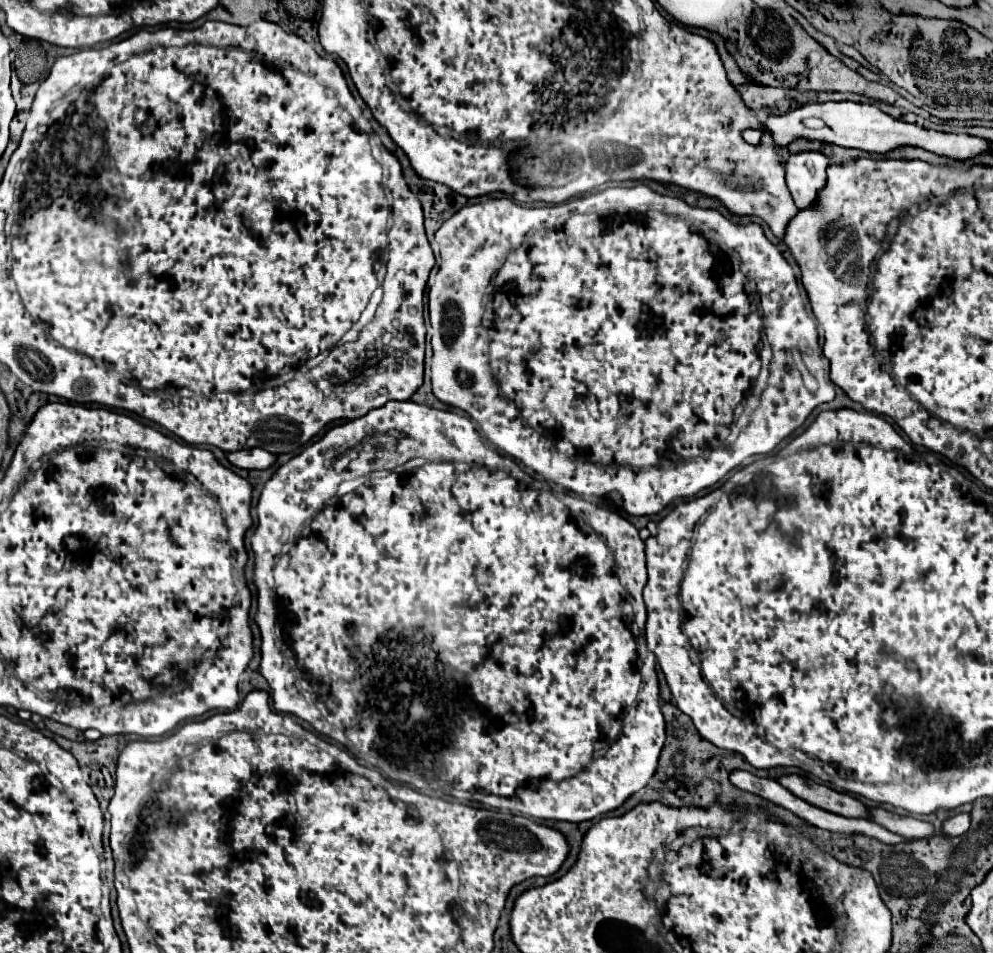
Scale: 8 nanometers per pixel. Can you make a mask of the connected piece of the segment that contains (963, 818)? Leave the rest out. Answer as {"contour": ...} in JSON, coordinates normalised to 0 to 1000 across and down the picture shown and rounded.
{"contour":[[[966,853],[962,857],[958,857],[956,861],[950,864],[950,872],[956,874],[958,878],[960,876],[970,876],[978,866],[978,855],[976,853]]]}

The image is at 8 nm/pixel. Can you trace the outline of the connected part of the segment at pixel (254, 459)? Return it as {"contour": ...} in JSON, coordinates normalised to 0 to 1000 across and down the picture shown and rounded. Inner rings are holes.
{"contour":[[[259,469],[259,471],[247,471],[247,473],[235,473],[229,475],[229,484],[243,492],[269,492],[275,488],[277,477],[271,473]]]}

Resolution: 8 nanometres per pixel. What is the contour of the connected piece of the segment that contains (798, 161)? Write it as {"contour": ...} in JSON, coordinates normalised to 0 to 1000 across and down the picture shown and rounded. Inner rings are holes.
{"contour":[[[823,158],[797,163],[793,177],[793,196],[799,205],[799,211],[805,219],[819,217],[823,213],[823,205],[831,198],[831,179],[835,175],[835,165]]]}

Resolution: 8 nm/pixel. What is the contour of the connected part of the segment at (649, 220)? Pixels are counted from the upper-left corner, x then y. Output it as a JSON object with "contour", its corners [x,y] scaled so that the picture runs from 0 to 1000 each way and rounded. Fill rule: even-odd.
{"contour":[[[646,196],[646,200],[646,209],[639,209],[639,198],[611,198],[545,219],[525,217],[515,209],[490,209],[466,217],[450,230],[438,247],[444,280],[438,289],[438,299],[432,303],[436,364],[434,402],[442,421],[472,433],[503,473],[523,482],[523,486],[549,501],[553,508],[569,511],[587,524],[607,524],[615,515],[623,515],[633,540],[660,540],[678,524],[698,522],[720,509],[750,480],[779,473],[791,459],[809,446],[823,425],[841,418],[842,405],[833,397],[835,386],[831,385],[823,360],[823,341],[811,324],[799,280],[784,261],[772,253],[768,240],[762,234],[740,236],[720,219],[694,217],[682,207],[658,205],[654,196]],[[567,226],[573,230],[561,236],[561,230]]]}

